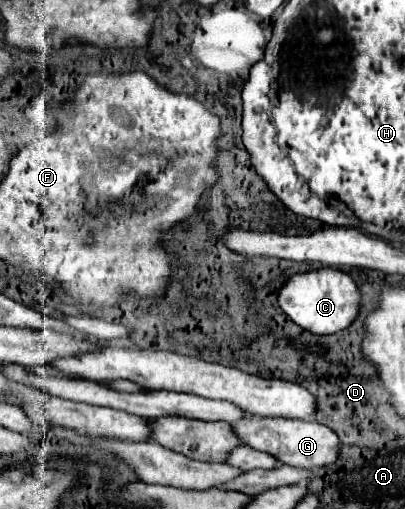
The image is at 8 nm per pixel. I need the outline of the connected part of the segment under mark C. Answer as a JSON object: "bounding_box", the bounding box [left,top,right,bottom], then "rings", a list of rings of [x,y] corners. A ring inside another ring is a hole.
{"bounding_box":[279,267,359,335],"rings":[[[333,267],[293,275],[279,291],[281,309],[305,331],[313,335],[331,335],[351,325],[359,313],[359,291],[355,281]]]}

